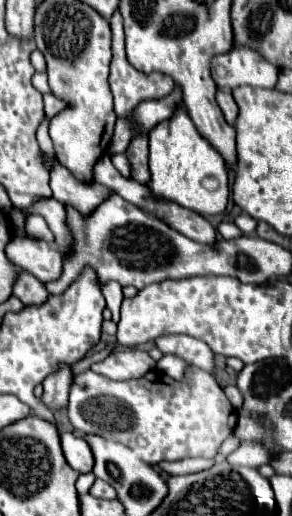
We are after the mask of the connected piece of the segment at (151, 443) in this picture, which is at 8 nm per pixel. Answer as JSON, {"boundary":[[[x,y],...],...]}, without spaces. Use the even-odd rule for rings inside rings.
{"boundary":[[[194,368],[194,384],[174,384],[170,376],[150,370],[146,376],[126,382],[110,380],[92,370],[74,378],[68,402],[68,418],[78,434],[96,434],[126,444],[146,464],[176,462],[184,458],[214,458],[222,442],[236,428],[236,408],[212,376]]]}

